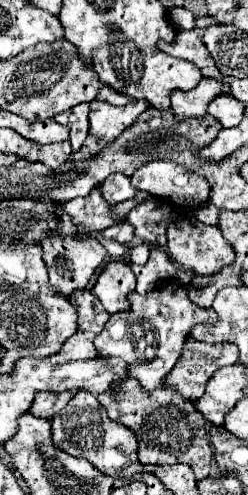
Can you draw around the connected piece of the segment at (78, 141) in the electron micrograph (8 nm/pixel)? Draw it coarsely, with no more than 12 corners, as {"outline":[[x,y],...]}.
{"outline":[[80,103],[54,117],[70,129],[74,151],[88,135],[90,103]]}

